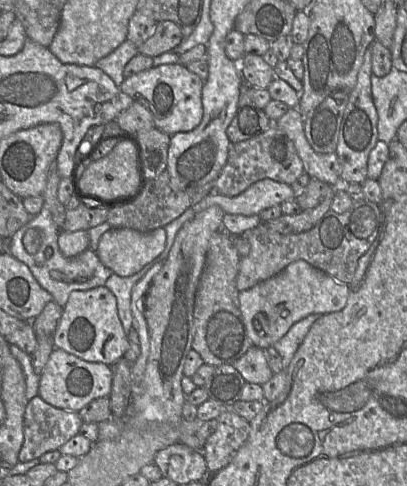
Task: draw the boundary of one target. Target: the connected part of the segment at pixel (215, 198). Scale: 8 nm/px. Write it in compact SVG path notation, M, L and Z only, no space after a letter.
M262 179L250 185L245 191L234 197L222 194L208 194L201 202L193 205L196 213L212 205L217 205L229 214L259 215L267 208L295 199L295 193L289 184L273 179Z

